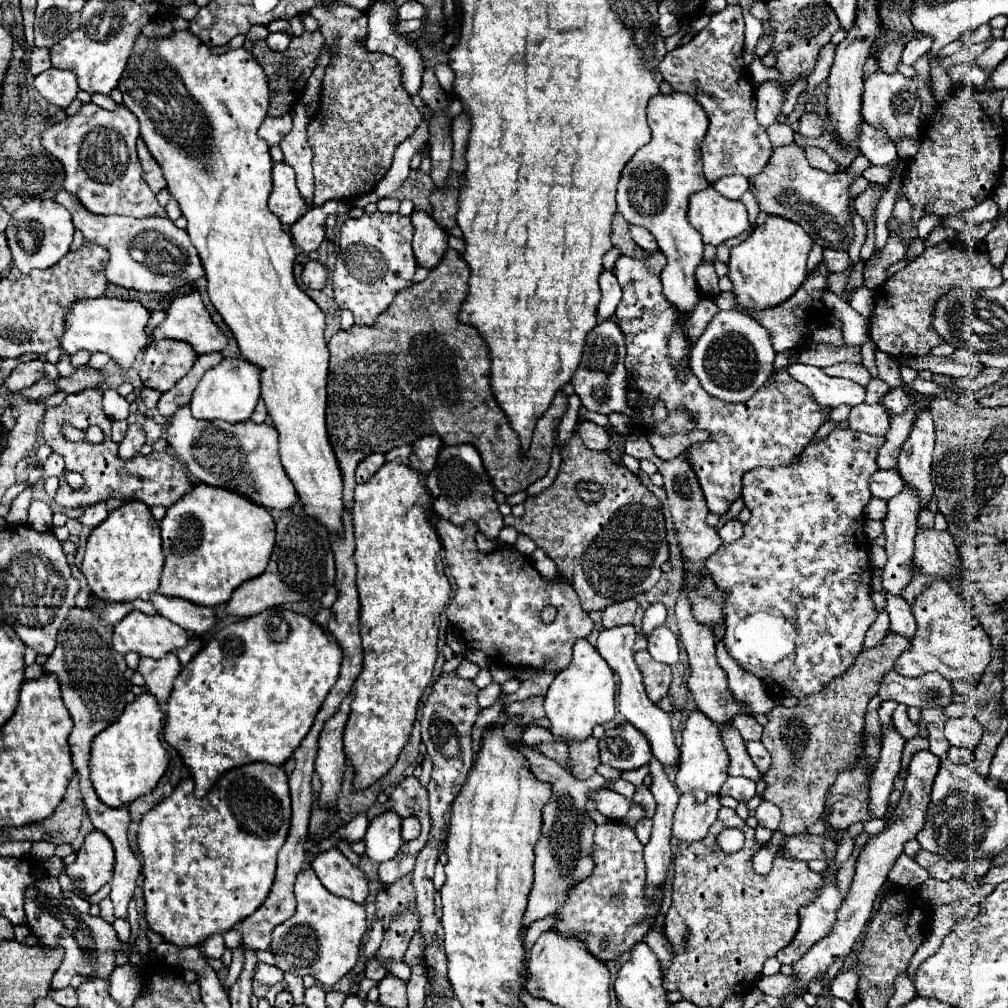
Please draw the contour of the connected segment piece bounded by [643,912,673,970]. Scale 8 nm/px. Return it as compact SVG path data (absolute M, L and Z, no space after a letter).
M657 912L653 916L653 922L651 922L651 928L649 932L645 934L643 942L657 954L659 962L661 962L661 968L667 970L673 962L673 946L669 942L669 938L665 936L665 930L663 930L663 924L665 924L665 914Z

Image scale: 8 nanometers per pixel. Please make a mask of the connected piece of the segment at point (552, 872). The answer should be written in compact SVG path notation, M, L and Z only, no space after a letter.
M523 746L523 752L529 758L533 772L537 772L537 778L553 784L553 796L543 808L541 840L535 846L535 882L525 912L525 926L529 926L539 918L555 914L565 904L575 884L579 884L593 872L593 832L597 830L597 824L589 818L585 804L594 789L600 789L603 785L608 788L609 783L599 774L591 776L589 780L579 780L557 762L545 758L541 752L533 748L527 750L527 746Z

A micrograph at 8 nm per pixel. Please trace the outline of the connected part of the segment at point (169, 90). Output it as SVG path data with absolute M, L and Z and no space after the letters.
M183 30L161 40L147 40L141 36L119 80L119 90L123 92L125 108L137 116L141 136L151 156L159 162L167 188L189 222L187 234L203 262L207 292L213 306L233 332L243 358L261 366L261 398L265 400L273 426L279 428L281 464L297 490L299 502L307 516L337 534L343 528L341 512L345 512L345 504L343 472L337 464L325 426L329 368L329 350L323 336L325 314L295 284L293 240L267 206L273 162L269 146L257 136L257 128L267 118L269 108L269 82L265 70L245 48L213 54L205 42L189 30Z

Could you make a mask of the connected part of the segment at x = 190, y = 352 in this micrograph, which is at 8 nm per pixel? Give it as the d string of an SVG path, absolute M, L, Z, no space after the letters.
M153 340L143 356L139 370L141 382L147 388L167 392L177 380L181 380L197 360L193 346L181 340Z

